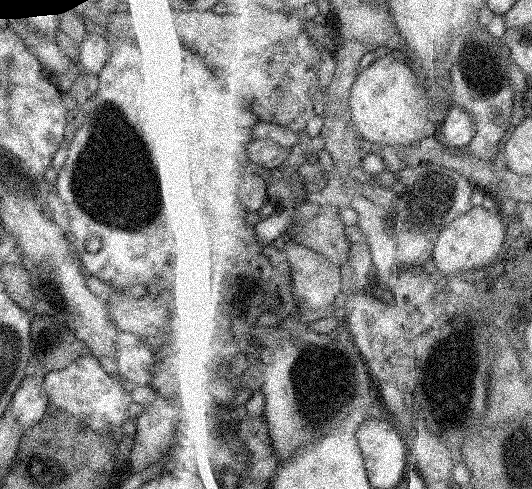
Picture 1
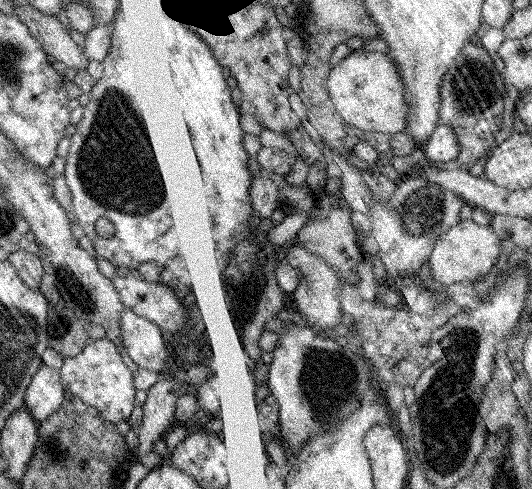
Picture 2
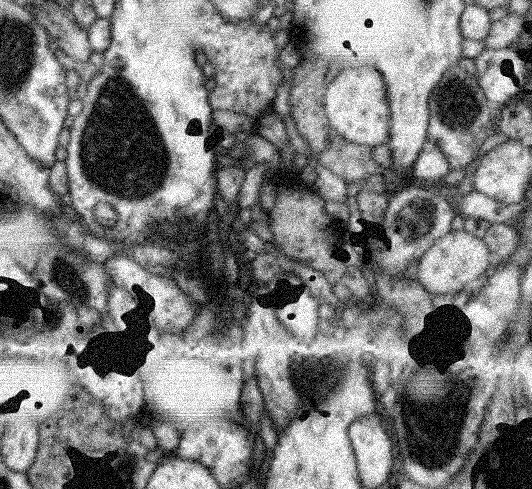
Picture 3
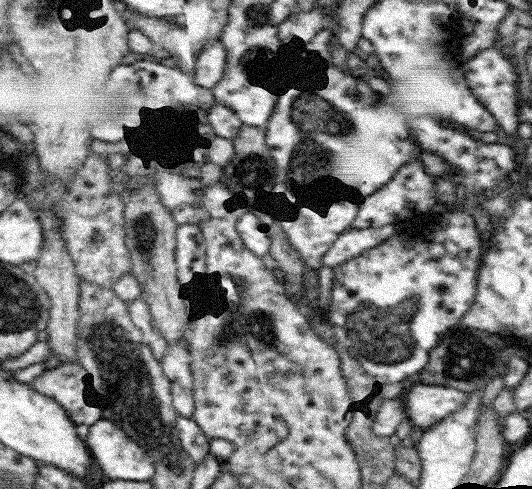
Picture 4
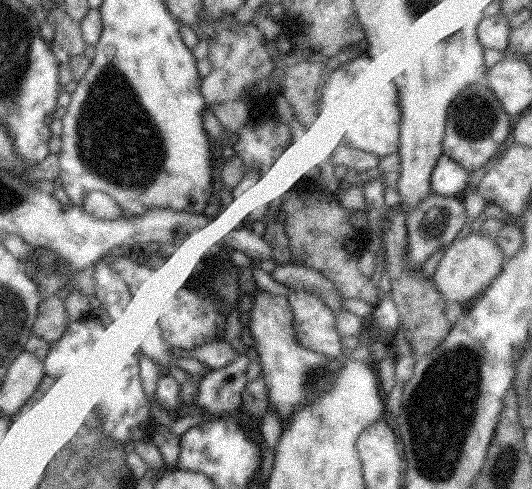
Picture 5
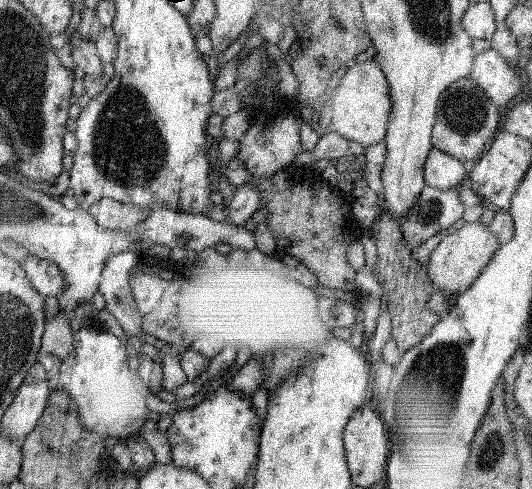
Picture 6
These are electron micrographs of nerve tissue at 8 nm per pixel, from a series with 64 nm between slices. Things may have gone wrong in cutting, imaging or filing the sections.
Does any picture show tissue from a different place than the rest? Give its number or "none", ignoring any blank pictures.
4

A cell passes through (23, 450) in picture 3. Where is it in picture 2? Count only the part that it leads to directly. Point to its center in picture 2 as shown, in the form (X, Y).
(17, 439)

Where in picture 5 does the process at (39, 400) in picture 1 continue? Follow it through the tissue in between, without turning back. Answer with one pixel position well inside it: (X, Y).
(25, 373)

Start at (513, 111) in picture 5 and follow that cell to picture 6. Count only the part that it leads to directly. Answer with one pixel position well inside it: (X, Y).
(498, 81)

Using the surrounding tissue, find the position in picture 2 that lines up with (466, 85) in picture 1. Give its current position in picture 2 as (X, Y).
(455, 100)

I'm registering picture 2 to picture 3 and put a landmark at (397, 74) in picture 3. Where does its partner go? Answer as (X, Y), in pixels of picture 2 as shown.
(409, 63)

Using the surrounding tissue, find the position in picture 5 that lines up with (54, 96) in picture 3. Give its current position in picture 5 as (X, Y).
(48, 85)

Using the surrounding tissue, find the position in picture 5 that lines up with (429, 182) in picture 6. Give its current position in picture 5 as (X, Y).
(438, 190)

